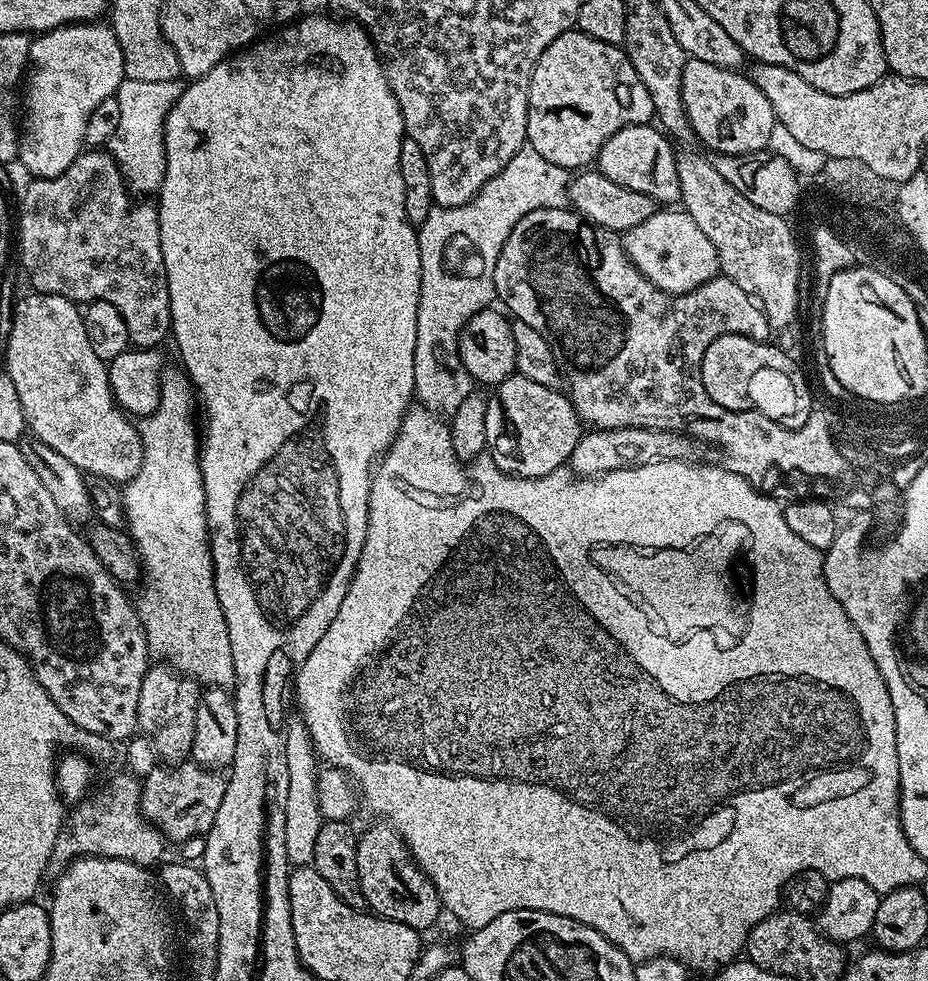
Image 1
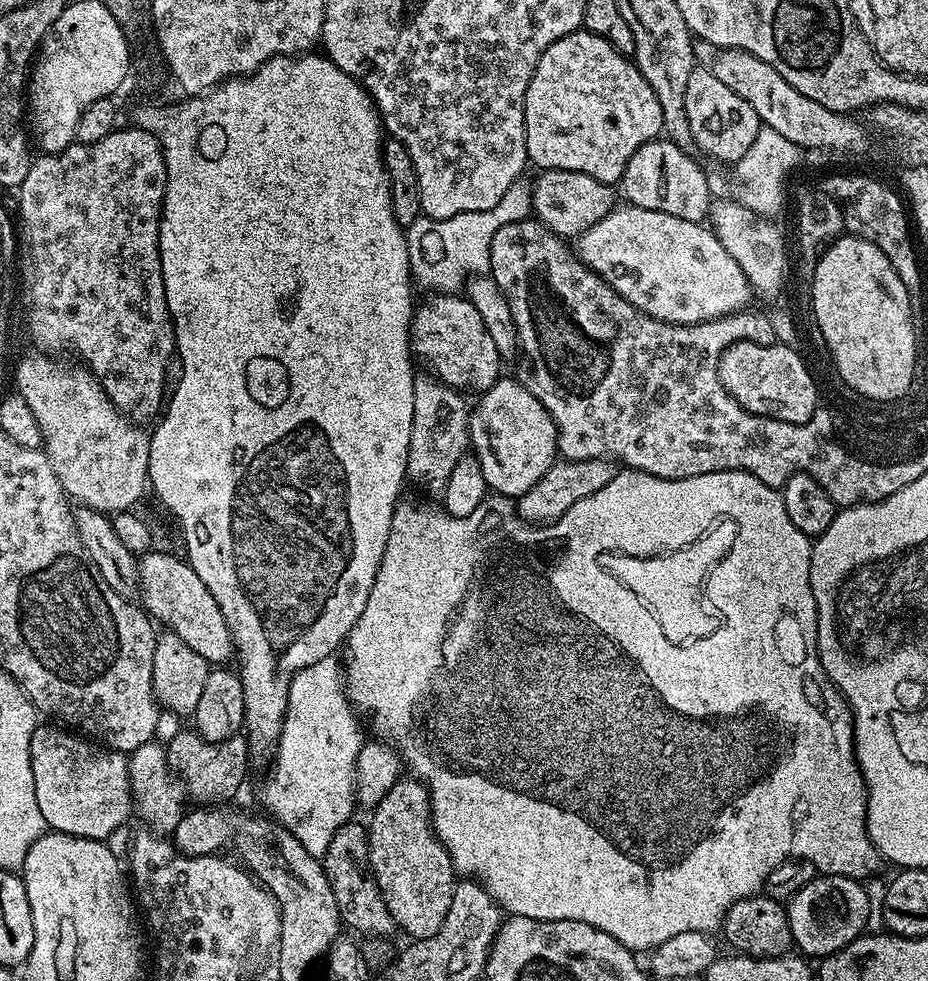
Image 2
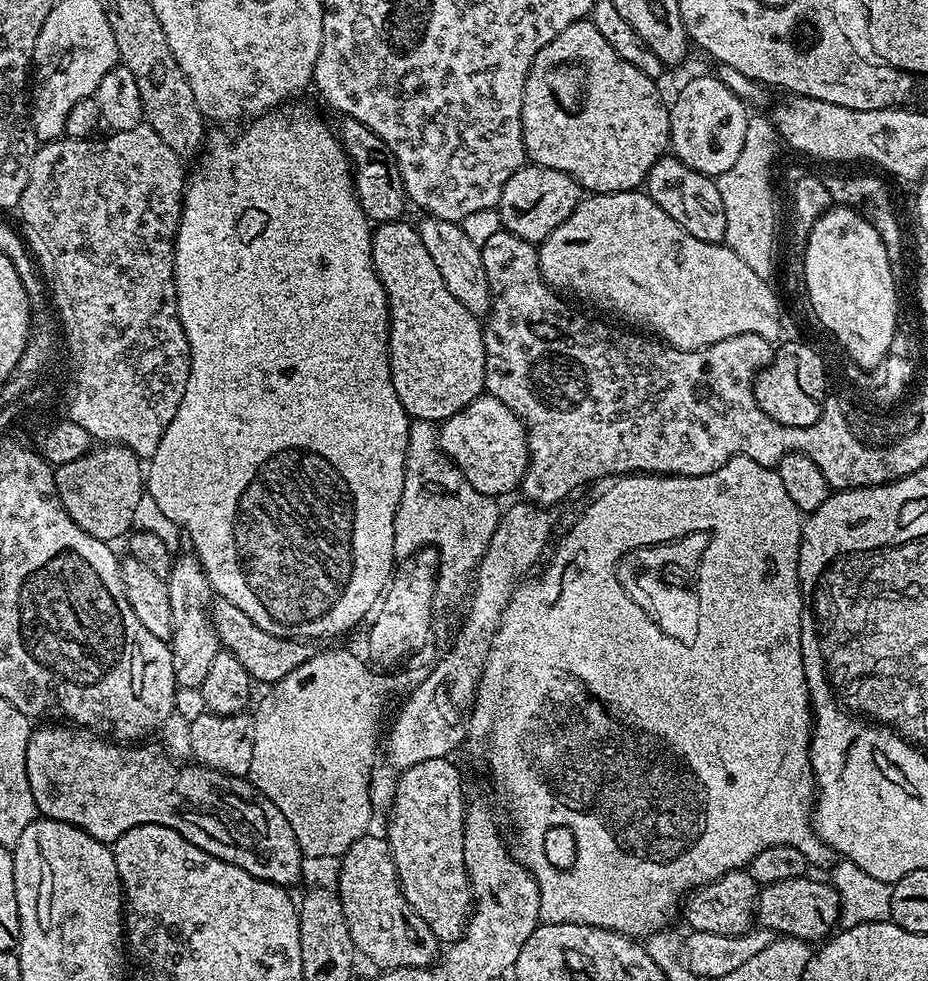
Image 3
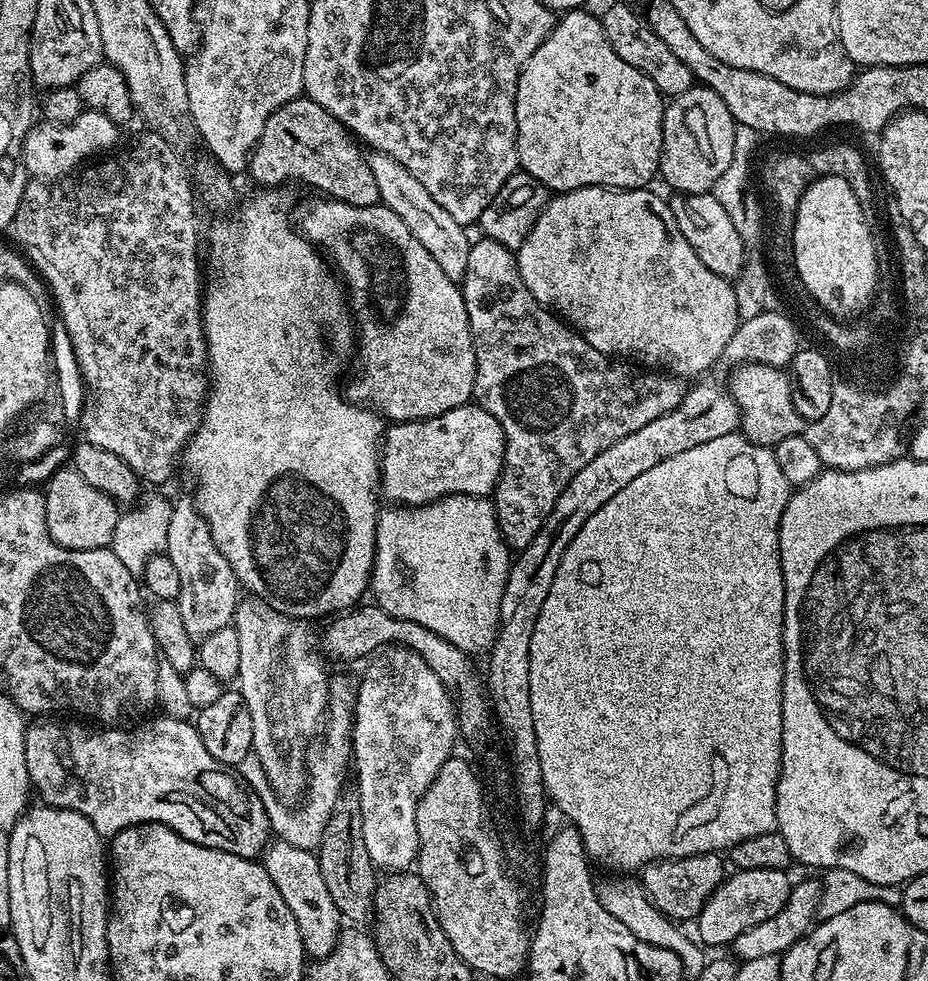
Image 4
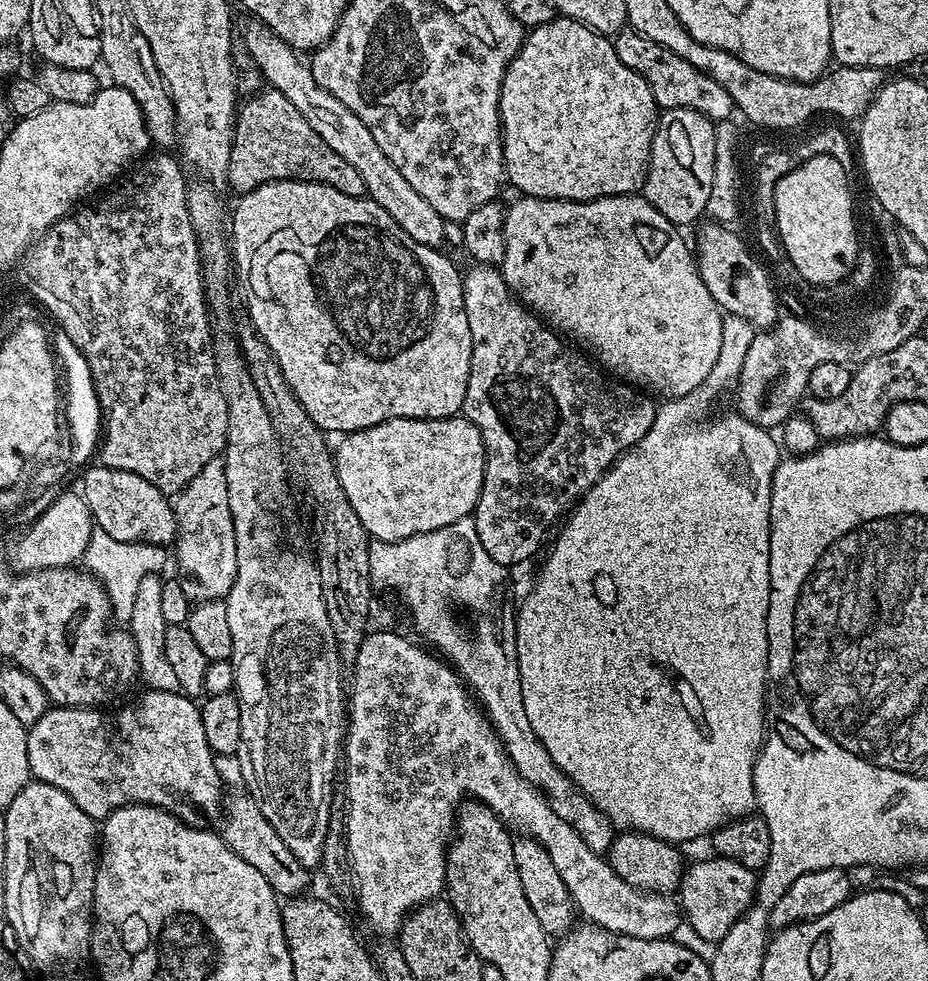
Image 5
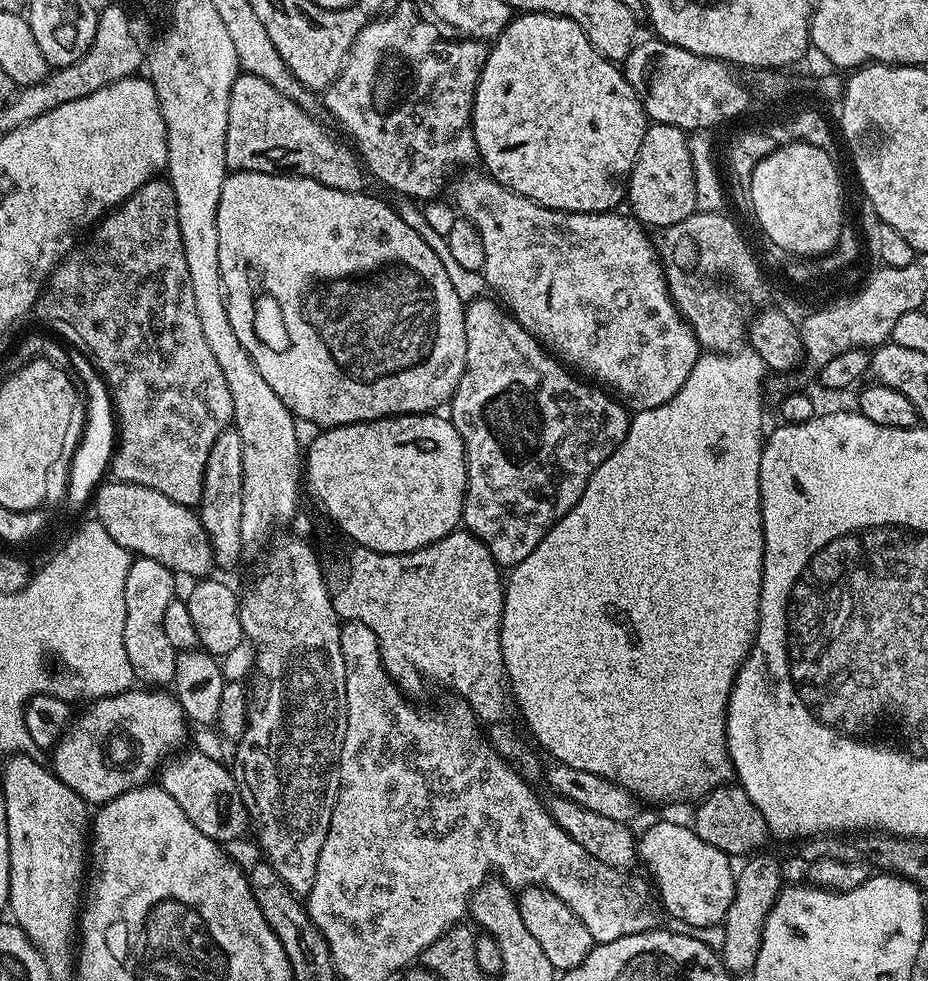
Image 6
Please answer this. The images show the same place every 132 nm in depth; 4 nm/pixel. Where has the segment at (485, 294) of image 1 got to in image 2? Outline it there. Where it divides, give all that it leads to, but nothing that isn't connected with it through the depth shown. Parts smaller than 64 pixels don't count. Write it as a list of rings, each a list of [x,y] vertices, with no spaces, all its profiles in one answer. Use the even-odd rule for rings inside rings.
[[[517,182],[502,194],[502,202],[490,210],[454,214],[454,218],[435,220],[421,214],[417,220],[407,225],[408,261],[412,267],[412,279],[432,294],[456,294],[465,287],[469,274],[484,274],[490,269],[490,242],[494,234],[510,222],[527,220],[533,215],[532,185]],[[421,375],[414,390],[414,422],[410,426],[407,479],[428,492],[439,493],[454,466],[466,456],[469,449],[470,404],[464,401],[467,399],[457,389],[428,376]]]

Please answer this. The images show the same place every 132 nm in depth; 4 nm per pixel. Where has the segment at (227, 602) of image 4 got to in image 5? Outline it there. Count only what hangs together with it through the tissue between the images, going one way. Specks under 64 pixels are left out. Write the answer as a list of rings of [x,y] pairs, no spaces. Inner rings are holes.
[[[223,459],[206,462],[185,488],[175,493],[172,513],[176,519],[176,568],[180,571],[178,579],[182,590],[186,590],[186,598],[196,604],[224,600],[236,581],[238,554]]]

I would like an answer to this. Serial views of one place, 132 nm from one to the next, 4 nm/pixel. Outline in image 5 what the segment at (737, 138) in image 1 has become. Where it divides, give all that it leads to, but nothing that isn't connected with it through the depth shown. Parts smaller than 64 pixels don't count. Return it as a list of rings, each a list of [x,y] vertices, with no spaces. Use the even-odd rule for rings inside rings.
[[[692,108],[663,109],[656,122],[642,195],[671,224],[695,225],[701,219],[699,216],[703,217],[708,210],[715,161],[716,128],[713,121]]]

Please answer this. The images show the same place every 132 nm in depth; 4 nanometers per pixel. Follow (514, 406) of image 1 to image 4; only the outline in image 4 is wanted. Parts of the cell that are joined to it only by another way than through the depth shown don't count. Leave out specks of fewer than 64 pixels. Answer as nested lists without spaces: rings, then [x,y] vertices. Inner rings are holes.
[[[469,402],[446,414],[429,420],[406,420],[393,423],[382,437],[380,452],[380,488],[384,496],[396,506],[432,504],[443,496],[487,497],[500,482],[504,470],[504,435],[494,414]]]

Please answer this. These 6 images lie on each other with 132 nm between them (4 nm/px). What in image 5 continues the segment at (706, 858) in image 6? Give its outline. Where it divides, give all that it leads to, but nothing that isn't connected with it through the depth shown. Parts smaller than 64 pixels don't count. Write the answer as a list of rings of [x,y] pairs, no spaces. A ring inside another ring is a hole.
[[[711,859],[685,867],[678,889],[678,903],[687,927],[688,924],[692,927],[698,939],[719,942],[755,900],[758,876],[753,869],[733,860]]]

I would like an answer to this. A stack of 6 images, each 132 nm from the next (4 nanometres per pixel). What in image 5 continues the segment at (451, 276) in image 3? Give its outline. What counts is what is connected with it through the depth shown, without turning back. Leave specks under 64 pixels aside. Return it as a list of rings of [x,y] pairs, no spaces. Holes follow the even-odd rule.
[[[252,18],[249,21],[244,28],[244,48],[252,55],[257,70],[264,75],[264,80],[268,83],[265,85],[281,92],[290,102],[290,106],[294,106],[294,110],[302,114],[316,137],[326,142],[326,146],[330,146],[334,154],[346,158],[346,162],[350,162],[350,166],[354,166],[358,174],[362,174],[365,193],[375,200],[378,206],[382,206],[382,210],[389,212],[394,222],[398,222],[398,226],[402,226],[402,230],[406,230],[406,234],[410,234],[414,242],[440,248],[443,245],[446,222],[438,214],[438,210],[434,210],[434,206],[430,206],[430,202],[426,202],[426,198],[422,198],[422,194],[418,194],[418,190],[414,190],[414,186],[410,186],[410,182],[402,178],[398,166],[394,166],[394,162],[390,162],[390,158],[382,154],[378,142],[374,142],[374,134],[366,130],[366,122],[362,122],[362,118],[358,118],[354,110],[346,110],[346,106],[342,106],[342,102],[338,102],[334,94],[314,82],[311,67],[305,61],[304,64],[300,61],[303,59],[288,43],[275,36],[259,20]]]

